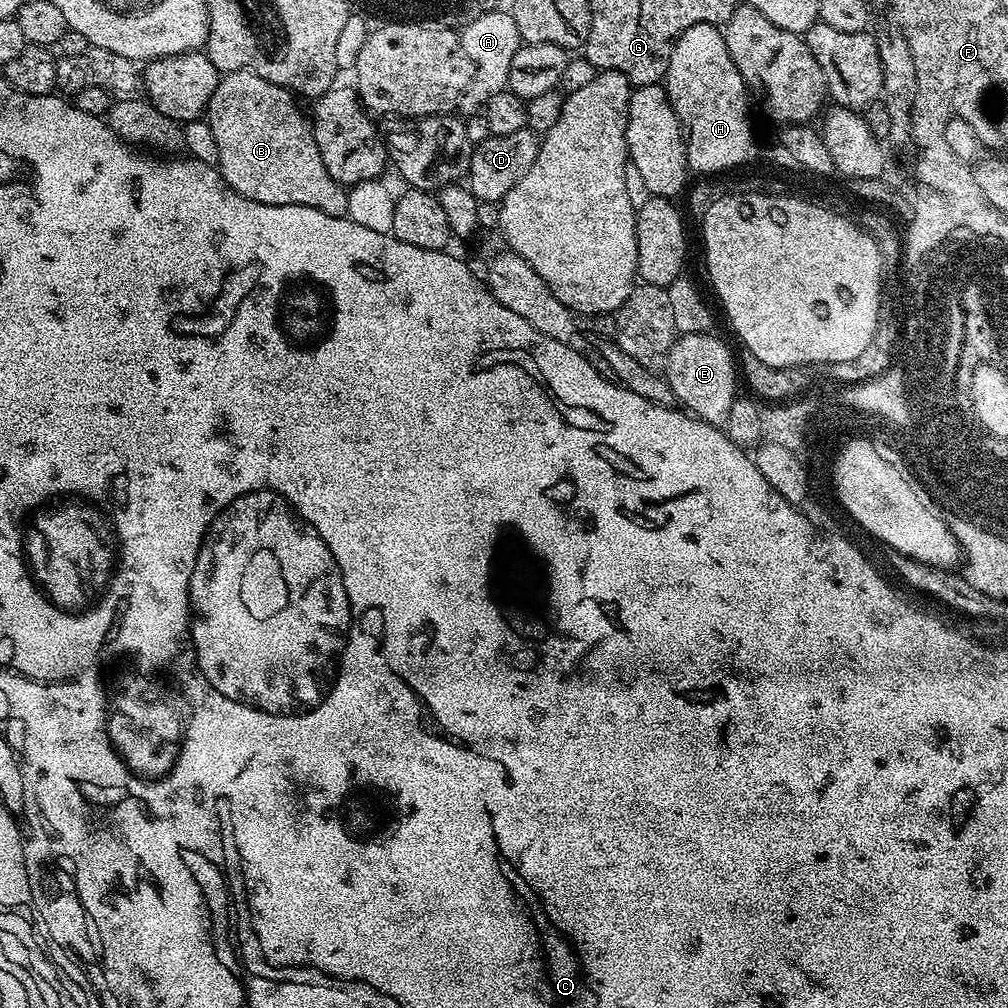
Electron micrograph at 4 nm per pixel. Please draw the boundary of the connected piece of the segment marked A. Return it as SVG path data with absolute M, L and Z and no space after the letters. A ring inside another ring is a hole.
M484 10L473 16L476 17L465 28L459 29L462 46L470 57L470 62L474 62L474 78L458 105L459 111L464 114L479 113L484 104L494 98L494 94L507 89L510 61L522 43L518 34L518 22L514 22L511 11Z

